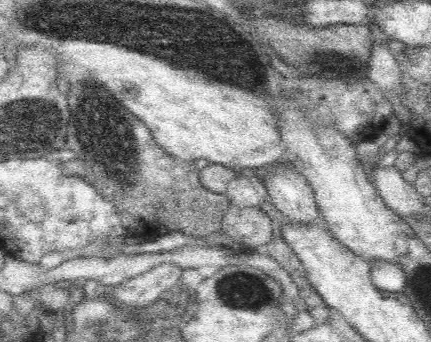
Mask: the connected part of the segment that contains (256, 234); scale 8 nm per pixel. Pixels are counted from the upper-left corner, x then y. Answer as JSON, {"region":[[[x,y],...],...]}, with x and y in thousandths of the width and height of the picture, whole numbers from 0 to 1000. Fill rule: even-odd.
{"region":[[[529,602],[515,673],[520,690],[548,708],[548,719],[575,719],[585,731],[617,731],[617,713],[631,702],[631,637],[599,608],[552,608]]]}

